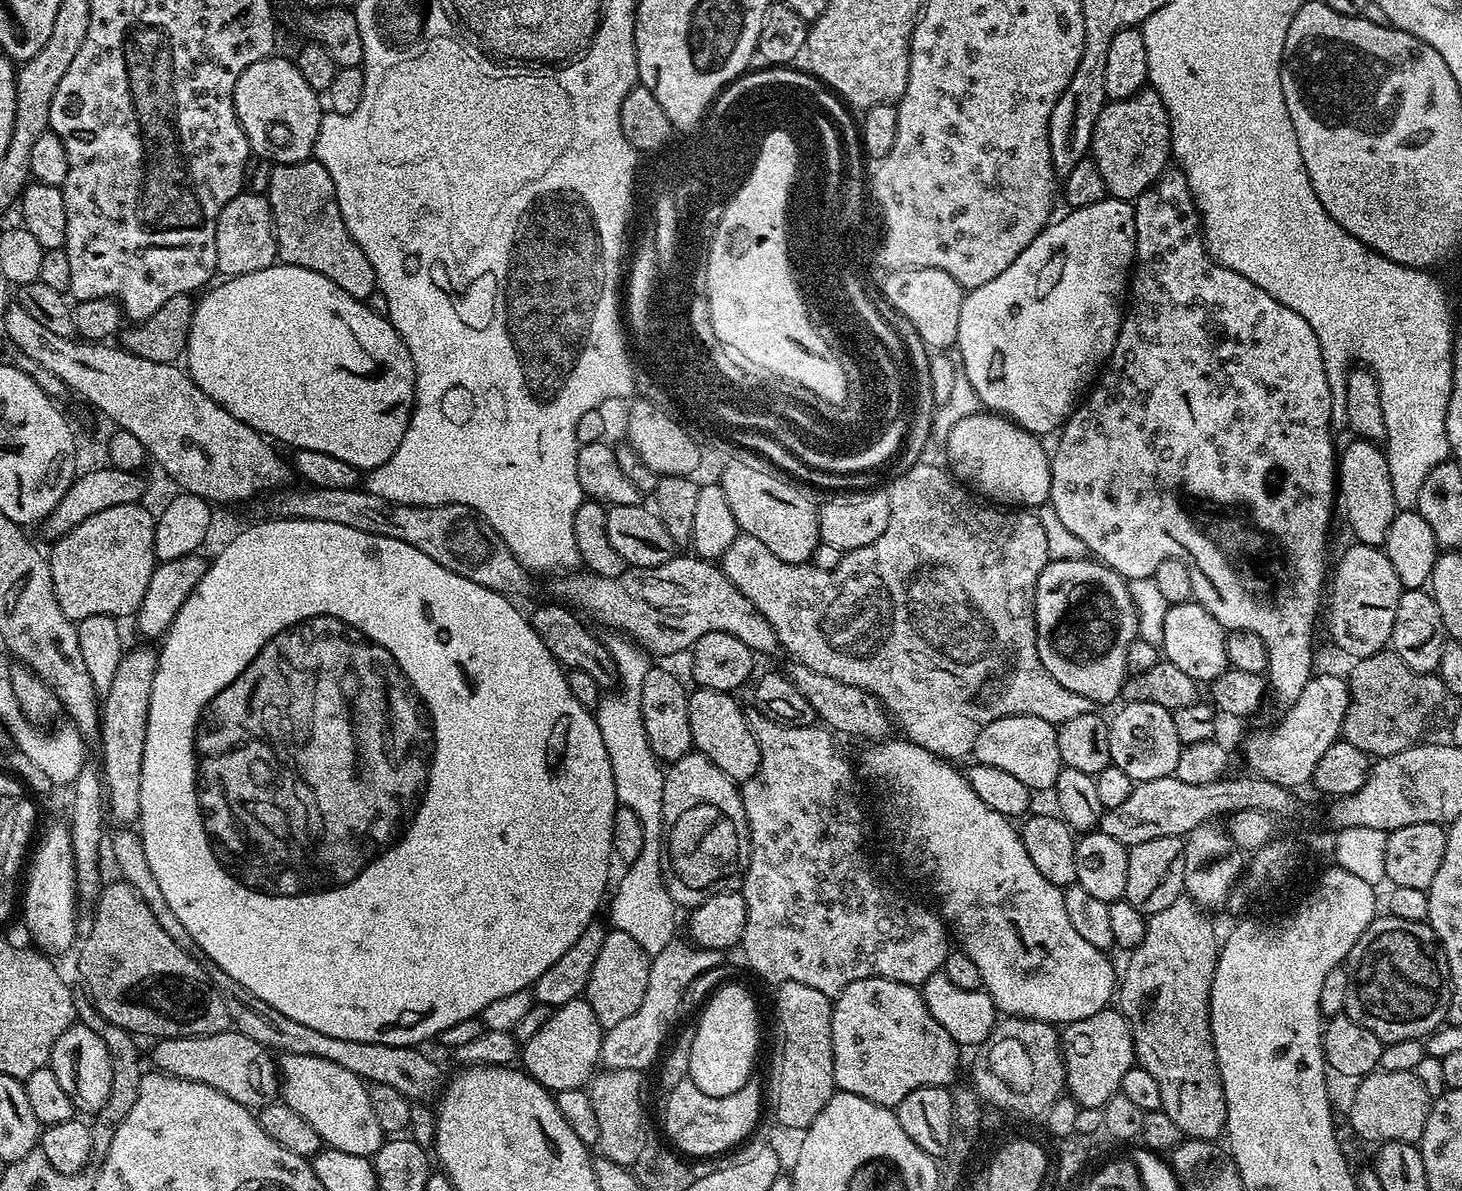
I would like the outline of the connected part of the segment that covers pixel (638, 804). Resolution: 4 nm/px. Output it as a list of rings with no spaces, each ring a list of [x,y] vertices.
[[[627,638],[608,640],[607,648],[616,663],[618,689],[620,696],[605,695],[600,705],[594,709],[596,725],[602,734],[602,742],[606,742],[606,754],[610,754],[610,766],[614,774],[614,790],[616,799],[623,807],[634,810],[638,814],[638,822],[642,822],[644,837],[642,838],[642,854],[633,864],[623,869],[624,877],[620,885],[610,896],[607,923],[615,931],[630,934],[642,950],[646,950],[648,957],[662,954],[666,946],[670,946],[677,939],[676,912],[678,906],[670,898],[664,888],[664,871],[660,865],[662,851],[662,786],[664,785],[665,769],[661,761],[650,750],[650,742],[646,742],[646,726],[642,726],[642,710],[640,709],[640,695],[642,681],[646,678],[650,667],[649,653],[638,644]]]

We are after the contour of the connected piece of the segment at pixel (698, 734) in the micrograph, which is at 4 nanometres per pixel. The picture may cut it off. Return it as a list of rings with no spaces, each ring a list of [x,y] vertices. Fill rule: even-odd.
[[[693,687],[688,694],[690,734],[695,751],[710,758],[710,762],[714,762],[714,766],[718,766],[718,770],[722,770],[722,774],[726,774],[731,780],[743,782],[758,770],[760,751],[754,734],[750,734],[750,726],[744,717],[745,709],[740,708],[736,698],[730,692]]]

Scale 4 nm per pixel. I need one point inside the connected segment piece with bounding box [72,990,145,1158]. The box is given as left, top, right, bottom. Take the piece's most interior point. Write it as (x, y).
(127, 1075)

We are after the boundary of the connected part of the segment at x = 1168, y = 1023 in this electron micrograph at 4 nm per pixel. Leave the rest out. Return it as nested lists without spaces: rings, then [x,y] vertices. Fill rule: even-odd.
[[[1181,894],[1166,906],[1166,910],[1158,910],[1158,914],[1147,917],[1146,934],[1140,945],[1131,949],[1129,956],[1132,957],[1124,972],[1122,968],[1118,980],[1118,1011],[1130,1026],[1136,1064],[1147,1070],[1154,1077],[1154,1082],[1158,1082],[1158,1094],[1162,1094],[1160,1108],[1177,1124],[1185,1138],[1216,1142],[1225,1135],[1228,1107],[1212,1041],[1210,998],[1216,973],[1218,940],[1216,944],[1216,928],[1208,916],[1211,915],[1205,909]]]

